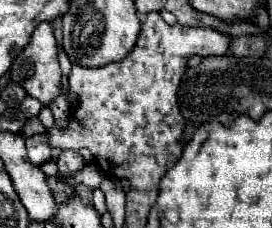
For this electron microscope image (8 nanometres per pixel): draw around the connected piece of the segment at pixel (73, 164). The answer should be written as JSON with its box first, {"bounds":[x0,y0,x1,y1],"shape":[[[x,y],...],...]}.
{"bounds":[57,150,85,176],"shape":[[[63,150],[63,152],[59,154],[59,158],[57,158],[57,166],[59,166],[59,172],[61,172],[63,176],[69,176],[69,174],[73,174],[75,170],[83,168],[85,162],[83,162],[83,158],[81,158],[79,152],[75,152],[75,150]]]}

